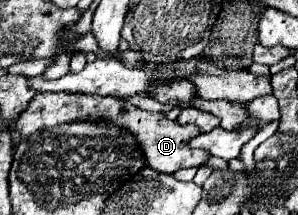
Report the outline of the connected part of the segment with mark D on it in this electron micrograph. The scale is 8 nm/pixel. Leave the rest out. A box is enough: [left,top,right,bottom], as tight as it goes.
[21,92,209,174]

